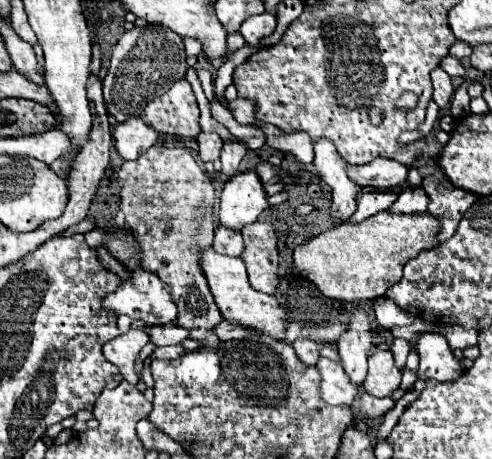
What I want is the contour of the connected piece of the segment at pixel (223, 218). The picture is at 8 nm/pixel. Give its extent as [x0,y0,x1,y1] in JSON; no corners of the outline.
[218,170,268,230]

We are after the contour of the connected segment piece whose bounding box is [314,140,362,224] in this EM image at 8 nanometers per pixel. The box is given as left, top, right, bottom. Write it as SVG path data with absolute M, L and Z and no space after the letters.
M318 140L314 144L314 168L318 170L322 182L332 188L334 224L344 222L356 210L356 198L362 192L362 186L348 176L348 164L330 140Z

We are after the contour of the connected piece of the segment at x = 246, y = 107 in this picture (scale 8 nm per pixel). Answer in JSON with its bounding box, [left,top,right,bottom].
[228,100,256,124]

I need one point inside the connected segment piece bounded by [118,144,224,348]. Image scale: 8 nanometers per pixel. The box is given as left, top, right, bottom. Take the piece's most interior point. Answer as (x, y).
(163, 184)

